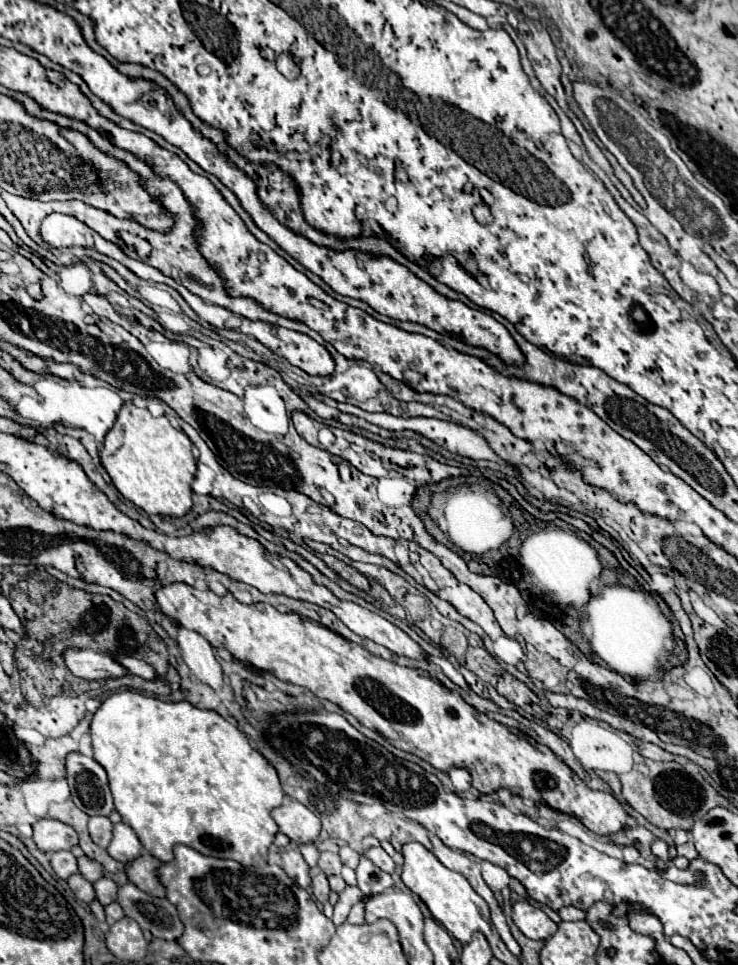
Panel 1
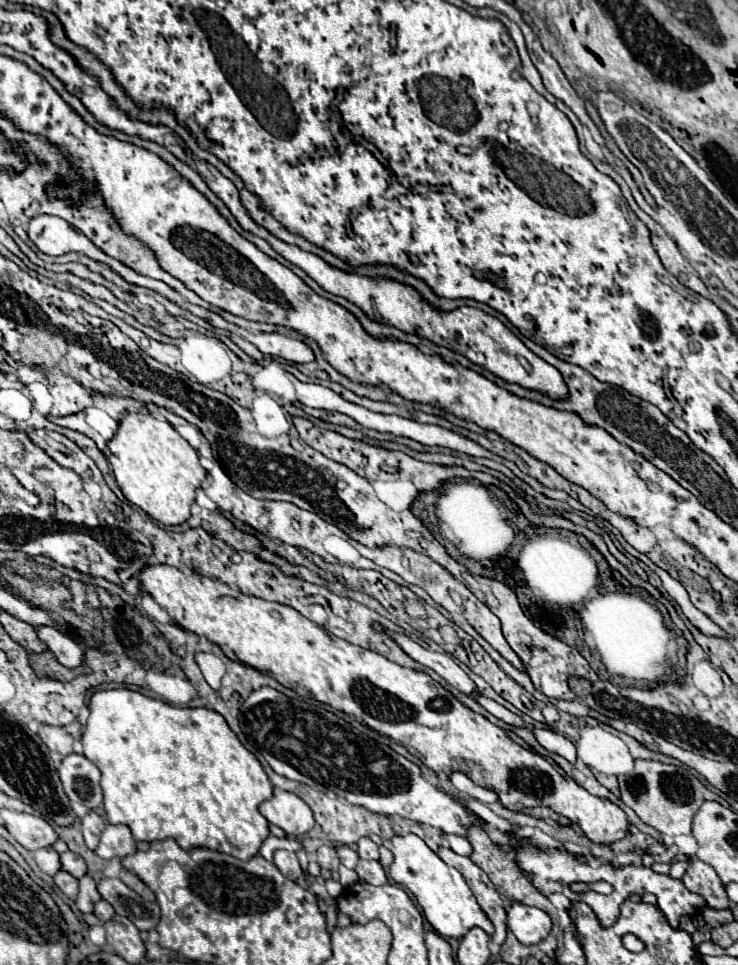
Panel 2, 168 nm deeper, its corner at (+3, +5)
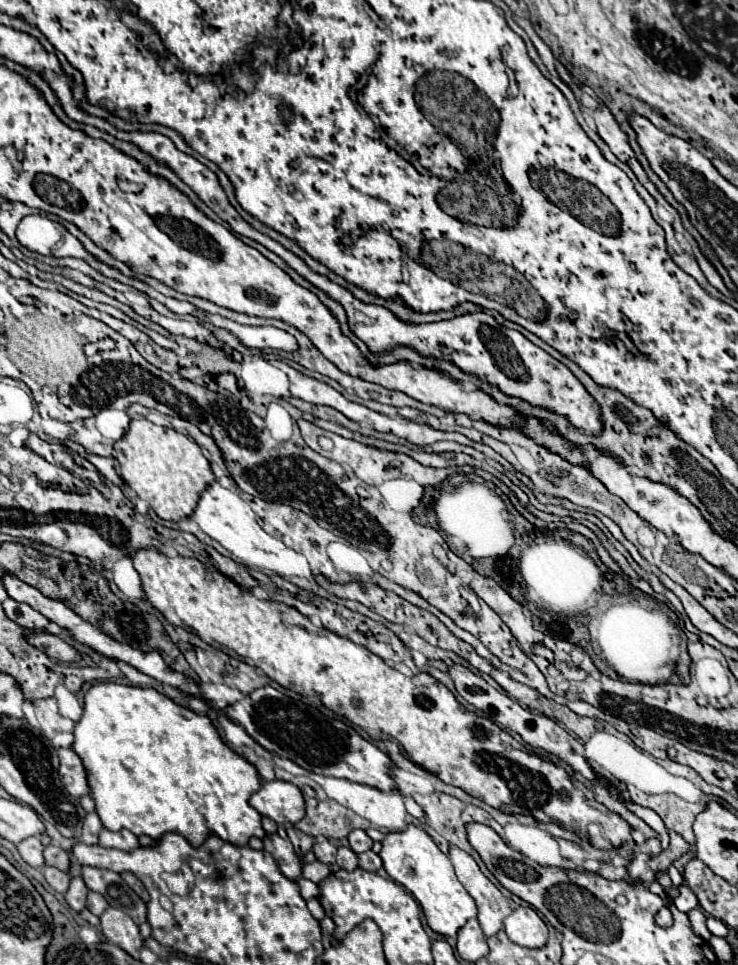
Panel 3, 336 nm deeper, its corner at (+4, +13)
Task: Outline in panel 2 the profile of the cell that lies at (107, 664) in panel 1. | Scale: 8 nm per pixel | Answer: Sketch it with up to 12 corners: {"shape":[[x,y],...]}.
{"shape":[[34,626],[60,664],[82,664],[82,646],[54,626]]}

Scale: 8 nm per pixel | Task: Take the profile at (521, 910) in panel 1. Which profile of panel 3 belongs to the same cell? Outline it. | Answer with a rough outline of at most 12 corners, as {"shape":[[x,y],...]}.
{"shape":[[529,906],[505,918],[505,932],[525,948],[547,942],[547,926]]}

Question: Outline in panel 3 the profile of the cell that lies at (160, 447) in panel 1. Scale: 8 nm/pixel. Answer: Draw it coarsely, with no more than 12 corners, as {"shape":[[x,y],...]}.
{"shape":[[147,418],[113,446],[121,478],[163,520],[215,480],[193,438]]}

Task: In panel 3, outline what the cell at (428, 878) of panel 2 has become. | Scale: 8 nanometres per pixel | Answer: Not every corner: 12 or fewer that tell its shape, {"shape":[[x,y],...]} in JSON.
{"shape":[[423,828],[389,832],[379,856],[433,932],[477,916],[449,856]]}

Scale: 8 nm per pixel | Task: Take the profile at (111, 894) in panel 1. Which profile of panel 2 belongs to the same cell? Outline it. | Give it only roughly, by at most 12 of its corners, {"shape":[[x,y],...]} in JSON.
{"shape":[[90,876],[78,880],[76,906],[82,914],[92,912],[100,900]]}

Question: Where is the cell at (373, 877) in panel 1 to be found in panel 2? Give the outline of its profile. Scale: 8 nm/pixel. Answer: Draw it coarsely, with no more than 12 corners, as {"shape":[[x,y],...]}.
{"shape":[[360,860],[356,874],[362,882],[388,882],[376,860]]}

